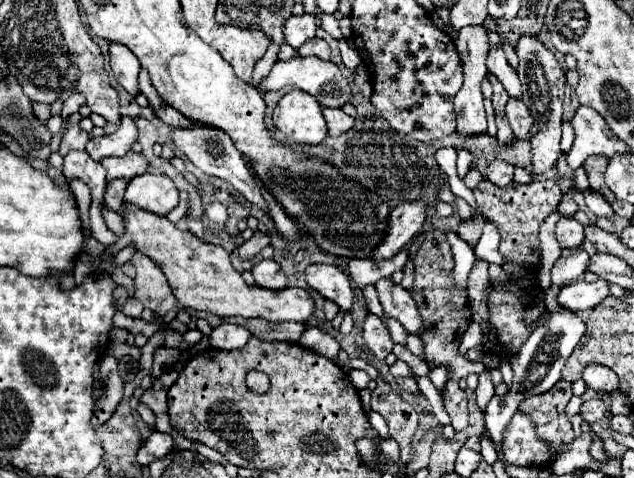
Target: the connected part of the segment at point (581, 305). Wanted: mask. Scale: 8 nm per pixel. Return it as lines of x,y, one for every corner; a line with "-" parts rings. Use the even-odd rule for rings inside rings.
597,279
595,283
587,281
575,281
571,285
565,285
559,293
559,303
571,311
585,311
597,307
601,301
609,295
609,285
603,279

